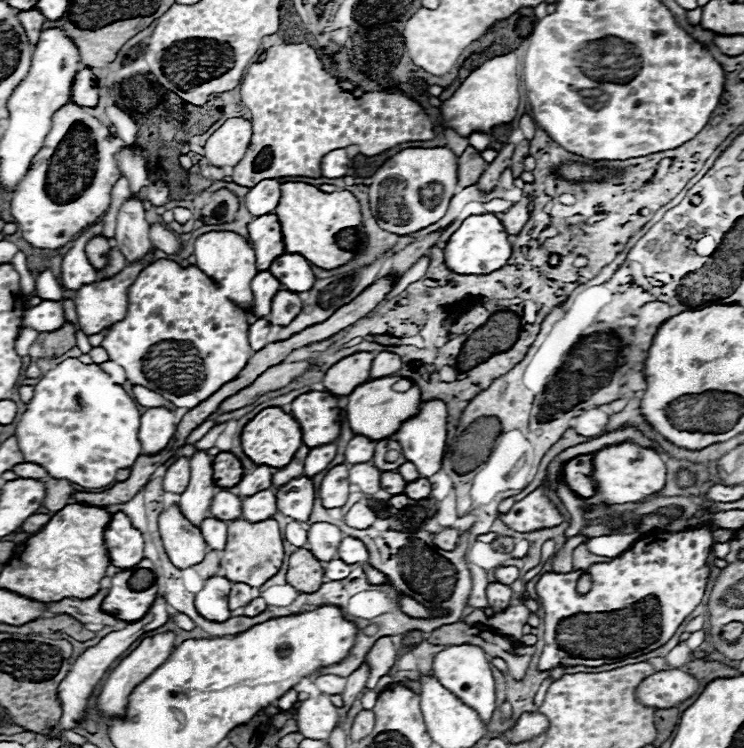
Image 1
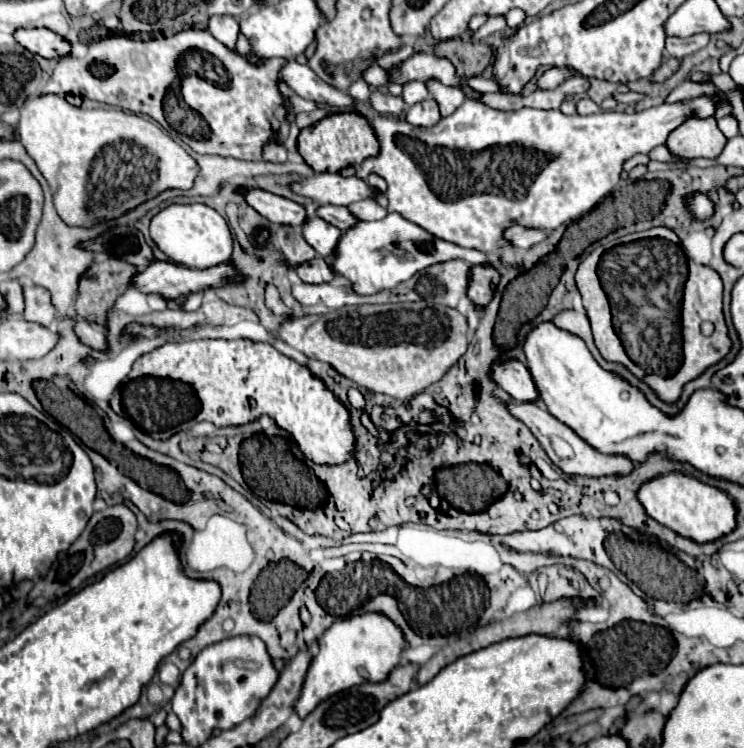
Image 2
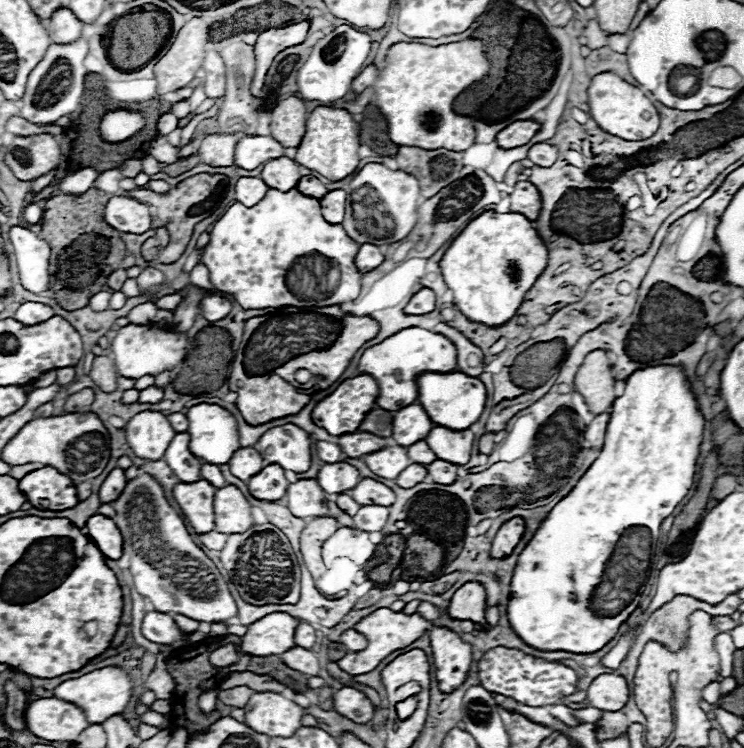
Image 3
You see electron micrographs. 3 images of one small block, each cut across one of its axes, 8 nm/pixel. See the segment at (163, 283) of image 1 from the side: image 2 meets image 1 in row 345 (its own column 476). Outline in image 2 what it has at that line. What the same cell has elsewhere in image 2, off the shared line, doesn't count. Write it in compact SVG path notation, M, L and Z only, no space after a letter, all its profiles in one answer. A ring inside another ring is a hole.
M716 92L718 98L696 96L688 100L680 100L674 104L660 104L642 112L598 112L590 116L566 116L560 110L536 110L536 108L520 108L514 112L492 110L476 100L464 100L464 104L448 118L442 118L436 126L418 128L408 124L406 120L398 120L396 116L378 116L370 122L378 142L380 152L376 158L366 158L356 176L368 178L370 174L378 174L388 182L388 200L390 212L398 212L410 222L422 226L436 238L446 242L482 250L492 258L502 262L516 262L516 250L502 238L502 232L512 224L520 222L524 226L556 230L562 224L572 224L584 214L588 214L596 204L600 204L618 184L624 160L634 154L650 154L652 148L666 142L668 134L676 130L676 126L684 124L688 118L710 118L716 114L720 100L728 100L724 92ZM490 150L490 162L480 170L480 162L484 164L484 152ZM456 176L466 176L466 186L456 198Z

